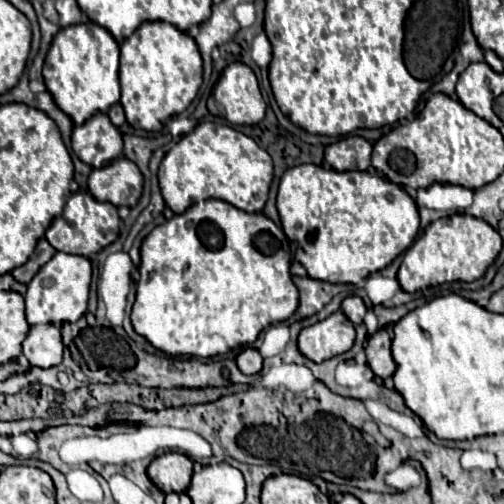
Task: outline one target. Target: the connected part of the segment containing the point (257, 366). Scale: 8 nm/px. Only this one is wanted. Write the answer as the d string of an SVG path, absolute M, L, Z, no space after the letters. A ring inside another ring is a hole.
M245 348L239 356L237 356L237 366L243 374L253 376L259 374L263 370L263 358L255 348Z

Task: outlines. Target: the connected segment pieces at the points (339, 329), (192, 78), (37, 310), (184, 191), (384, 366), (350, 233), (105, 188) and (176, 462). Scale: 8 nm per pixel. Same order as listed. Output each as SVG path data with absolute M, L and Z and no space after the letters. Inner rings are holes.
M335 312L329 318L307 326L299 334L299 350L313 362L325 362L333 356L347 352L355 342L355 328L343 312Z
M145 22L121 44L121 106L135 128L157 132L165 122L181 114L197 96L203 80L203 62L195 40L167 22Z
M57 252L45 266L35 274L35 278L27 284L25 294L25 314L31 326L39 324L63 324L77 322L87 310L91 284L91 262L83 256Z
M203 122L203 124L195 126L195 130L191 134L183 136L165 154L165 158L159 166L161 194L165 198L165 204L175 214L183 214L191 204L195 204L199 200L209 200L209 198L225 200L243 212L261 212L267 202L267 196L269 196L271 180L273 180L273 162L271 162L271 156L263 148L259 148L249 136L245 136L225 124L211 124L211 122Z
M385 330L375 332L367 344L365 344L365 354L367 354L367 364L373 370L373 374L379 380L385 380L393 376L395 372L395 360L391 358L391 338L387 336Z
M315 164L289 168L279 184L277 210L283 232L289 240L297 242L295 260L303 264L311 278L331 284L359 284L367 278L367 274L383 270L413 244L419 230L419 210L415 200L383 176L371 176L359 170L335 172L327 166Z
M115 158L109 166L93 170L89 176L89 192L99 202L133 208L143 192L143 176L127 158Z
M165 452L157 456L147 468L147 474L153 480L153 484L165 494L185 492L191 482L191 472L193 462L189 460L189 456L177 452Z

